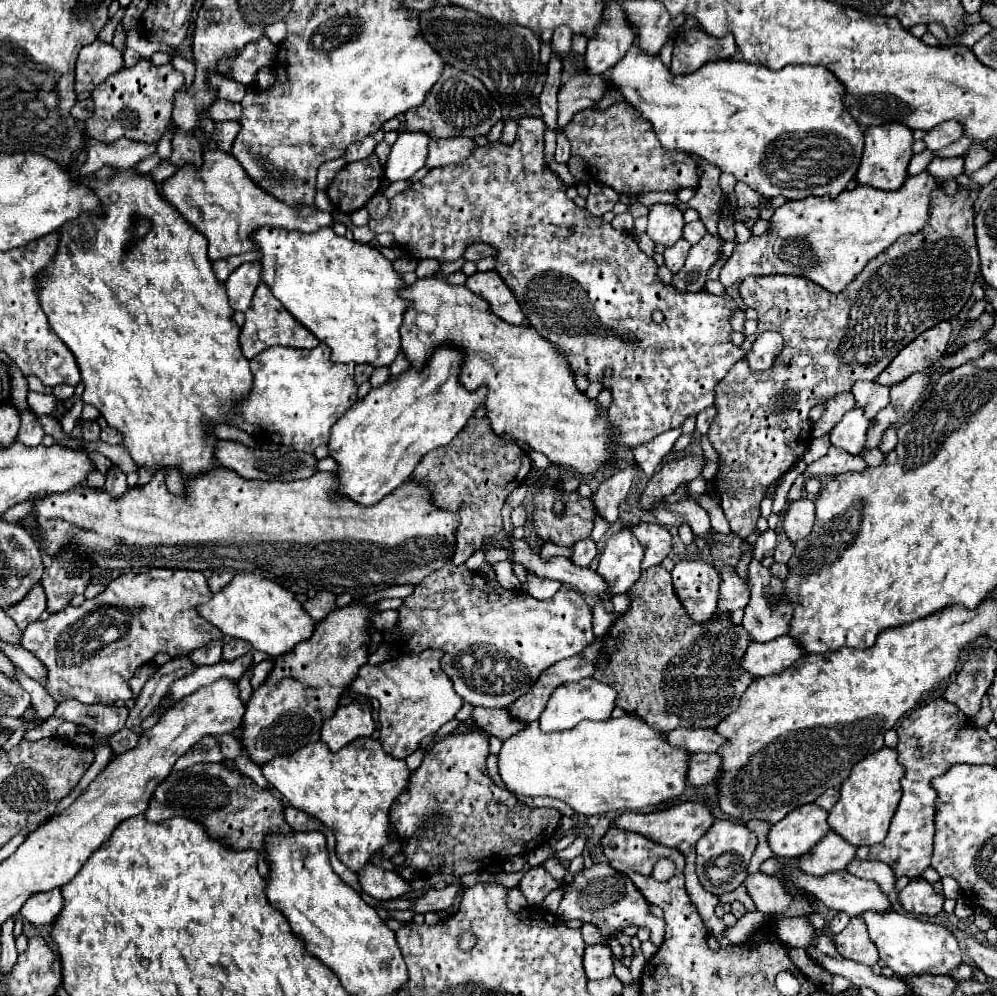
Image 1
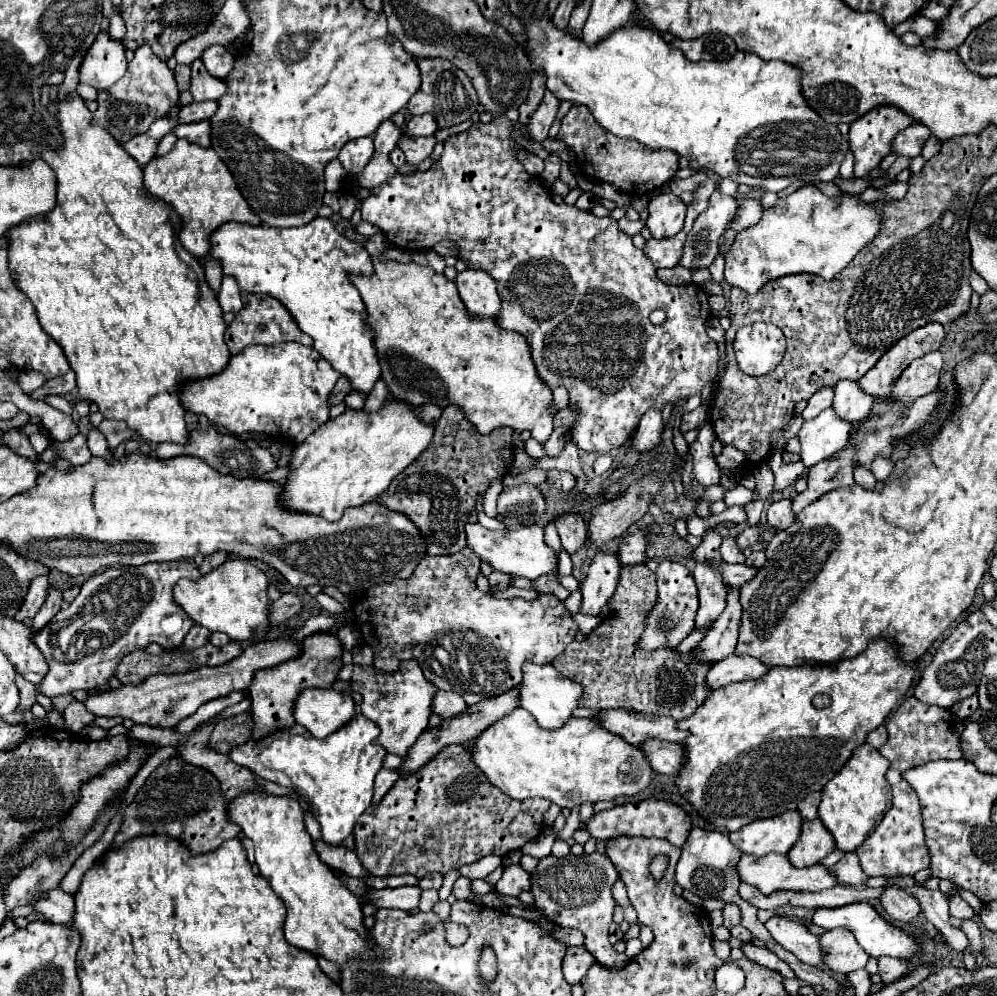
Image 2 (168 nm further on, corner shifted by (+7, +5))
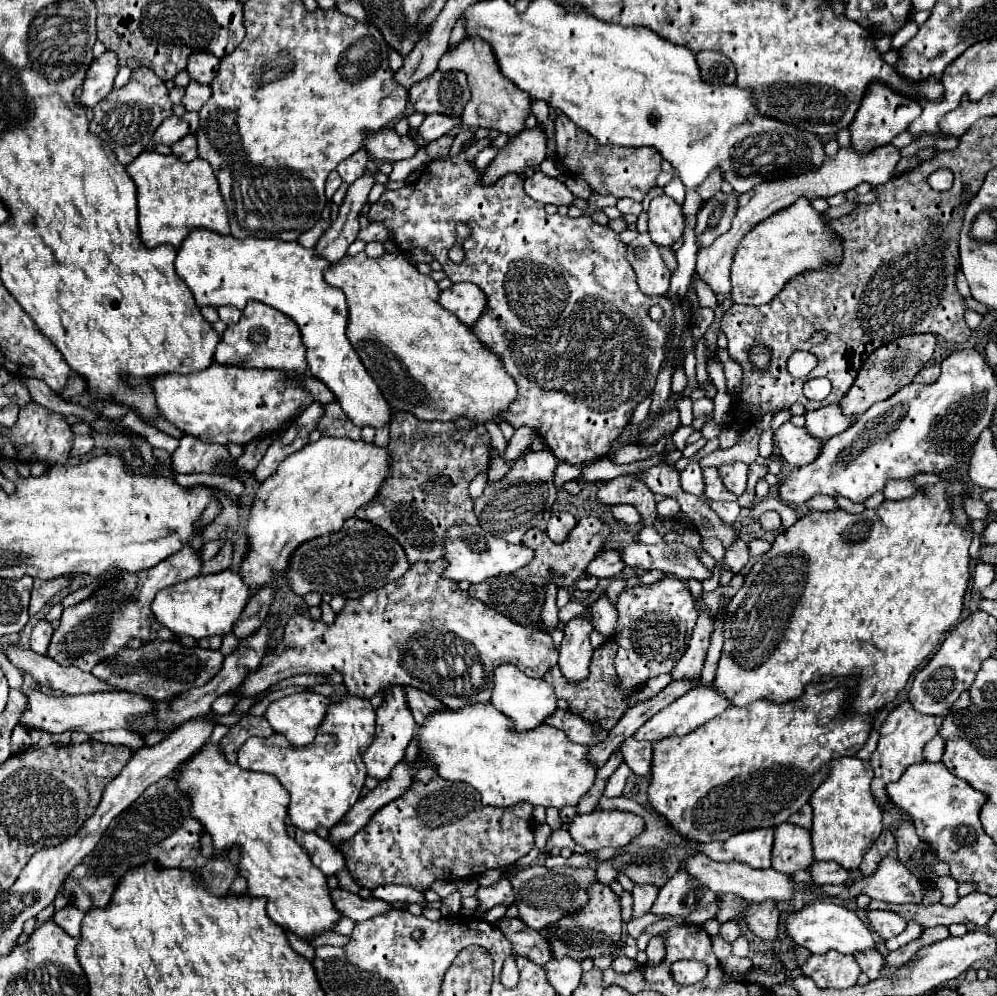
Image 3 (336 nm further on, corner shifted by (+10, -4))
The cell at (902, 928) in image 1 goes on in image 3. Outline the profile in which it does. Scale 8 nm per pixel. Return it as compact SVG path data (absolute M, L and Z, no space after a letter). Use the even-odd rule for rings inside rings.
M814 902L810 906L804 906L798 912L792 912L786 918L786 932L794 942L808 948L812 954L822 954L826 950L838 950L842 954L854 956L858 952L876 948L876 940L870 928L858 918L858 914L834 902Z

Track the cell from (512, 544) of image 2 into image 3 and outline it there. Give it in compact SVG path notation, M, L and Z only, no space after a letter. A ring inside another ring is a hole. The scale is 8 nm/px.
M462 524L462 526L452 526L446 530L446 554L444 554L448 568L444 570L446 578L450 580L468 580L472 584L484 582L488 578L498 578L498 576L508 576L514 574L516 570L528 566L534 560L534 550L524 546L524 544L510 544L498 536L492 536L476 526Z

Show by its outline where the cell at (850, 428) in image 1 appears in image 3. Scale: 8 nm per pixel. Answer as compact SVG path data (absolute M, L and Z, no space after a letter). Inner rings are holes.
M786 422L780 426L780 430L776 430L776 446L792 468L814 462L822 452L822 440L812 436L806 428L794 426L792 422Z

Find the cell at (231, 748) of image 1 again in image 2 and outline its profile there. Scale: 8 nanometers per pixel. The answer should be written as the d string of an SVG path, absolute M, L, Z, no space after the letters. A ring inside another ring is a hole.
M355 715L345 727L331 733L327 739L315 739L305 727L293 725L281 729L263 739L249 739L235 747L229 757L255 775L283 785L301 795L317 823L321 825L323 841L329 845L341 845L351 835L361 813L371 805L373 779L383 767L385 749L377 745L379 729L365 715Z

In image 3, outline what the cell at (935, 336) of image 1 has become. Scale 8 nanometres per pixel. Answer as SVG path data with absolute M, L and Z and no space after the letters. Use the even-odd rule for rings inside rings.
M912 334L898 338L886 346L880 346L874 354L866 358L862 364L862 370L858 378L854 380L854 386L848 390L848 394L840 400L842 412L848 416L860 416L864 414L872 404L882 402L884 398L890 398L896 394L900 388L912 382L912 378L930 364L936 348L936 336L934 334Z

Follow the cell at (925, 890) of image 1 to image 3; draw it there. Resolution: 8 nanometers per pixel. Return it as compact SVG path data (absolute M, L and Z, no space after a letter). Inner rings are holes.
M890 910L868 912L868 922L870 922L872 930L880 934L882 940L890 940L892 936L898 936L906 930L906 920Z

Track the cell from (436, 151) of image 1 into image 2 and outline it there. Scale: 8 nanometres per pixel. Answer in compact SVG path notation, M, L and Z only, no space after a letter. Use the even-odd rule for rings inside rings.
M399 137L397 147L405 153L407 163L411 165L419 165L423 159L427 159L435 147L435 137L417 137L417 139L409 139L409 137Z

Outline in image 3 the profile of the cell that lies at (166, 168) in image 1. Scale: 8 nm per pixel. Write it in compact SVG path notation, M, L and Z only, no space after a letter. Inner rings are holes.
M190 134L186 138L182 138L180 142L172 144L172 154L178 156L184 162L192 162L194 158L198 158L198 144L196 144L196 136Z

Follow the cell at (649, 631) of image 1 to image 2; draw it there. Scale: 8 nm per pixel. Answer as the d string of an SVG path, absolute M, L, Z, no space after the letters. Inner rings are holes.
M645 563L641 565L623 565L621 567L621 579L617 583L617 589L613 597L609 599L609 617L599 623L597 629L591 631L589 637L585 637L581 643L571 641L565 647L565 653L561 653L553 667L563 673L565 677L577 681L583 685L581 705L577 707L589 707L589 709L633 709L639 713L651 713L651 715L669 715L675 721L691 717L695 709L705 701L709 691L705 689L705 673L709 671L709 665L701 665L693 661L693 655L681 657L675 649L657 649L657 651L643 651L637 647L637 641L641 633L645 631L645 615L649 609L653 609L653 603L657 601L657 585L655 585L655 573L647 569Z

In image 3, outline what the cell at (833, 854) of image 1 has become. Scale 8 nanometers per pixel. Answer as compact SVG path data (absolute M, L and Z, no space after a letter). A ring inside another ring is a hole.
M784 822L774 830L774 854L772 868L784 874L794 874L802 868L810 868L814 862L810 830Z

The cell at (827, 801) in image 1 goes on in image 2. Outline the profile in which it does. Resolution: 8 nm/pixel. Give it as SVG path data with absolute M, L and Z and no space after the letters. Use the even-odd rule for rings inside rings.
M813 793L809 797L805 797L805 801L801 801L801 805L797 807L801 813L801 819L815 819L817 817L817 807L821 801L821 793Z

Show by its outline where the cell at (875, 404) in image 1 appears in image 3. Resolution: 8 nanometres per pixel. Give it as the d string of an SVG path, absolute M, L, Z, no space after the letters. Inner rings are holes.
M838 402L806 412L806 430L810 430L810 434L816 434L822 440L828 440L834 434L844 432L846 428L852 426L852 422L854 422L854 416L842 414L842 408L838 406Z

